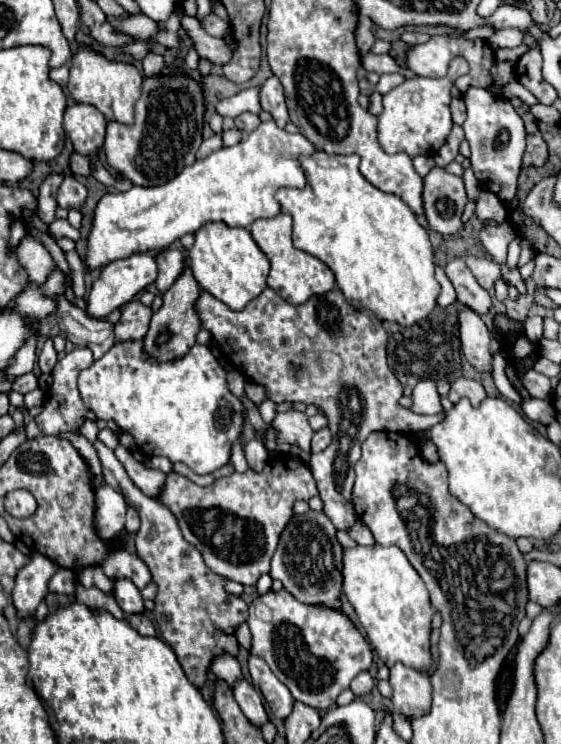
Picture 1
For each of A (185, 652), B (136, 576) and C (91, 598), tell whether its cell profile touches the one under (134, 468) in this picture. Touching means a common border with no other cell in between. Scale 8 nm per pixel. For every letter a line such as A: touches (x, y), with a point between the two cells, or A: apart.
A: touches (131, 479)
B: apart
C: apart

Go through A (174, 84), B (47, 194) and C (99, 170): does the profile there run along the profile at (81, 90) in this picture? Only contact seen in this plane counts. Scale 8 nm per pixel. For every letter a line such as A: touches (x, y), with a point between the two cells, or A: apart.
A: touches (134, 109)
B: apart
C: touches (95, 108)

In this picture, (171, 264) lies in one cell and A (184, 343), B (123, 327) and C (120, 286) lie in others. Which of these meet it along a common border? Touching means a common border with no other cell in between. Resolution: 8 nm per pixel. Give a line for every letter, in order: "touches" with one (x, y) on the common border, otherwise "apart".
A: touches (175, 281)
B: apart
C: touches (157, 269)

